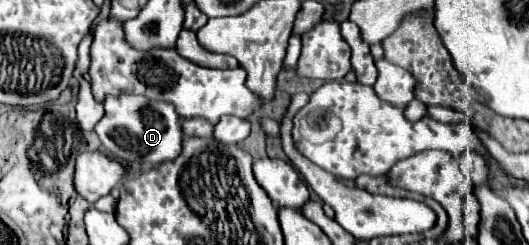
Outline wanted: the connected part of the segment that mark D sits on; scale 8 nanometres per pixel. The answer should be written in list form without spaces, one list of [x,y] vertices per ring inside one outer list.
[[[132,93],[106,95],[104,117],[96,125],[96,133],[104,149],[110,151],[114,157],[124,159],[128,163],[150,163],[150,165],[158,165],[178,157],[184,137],[180,125],[176,123],[174,105],[164,101],[150,101],[148,97]]]

